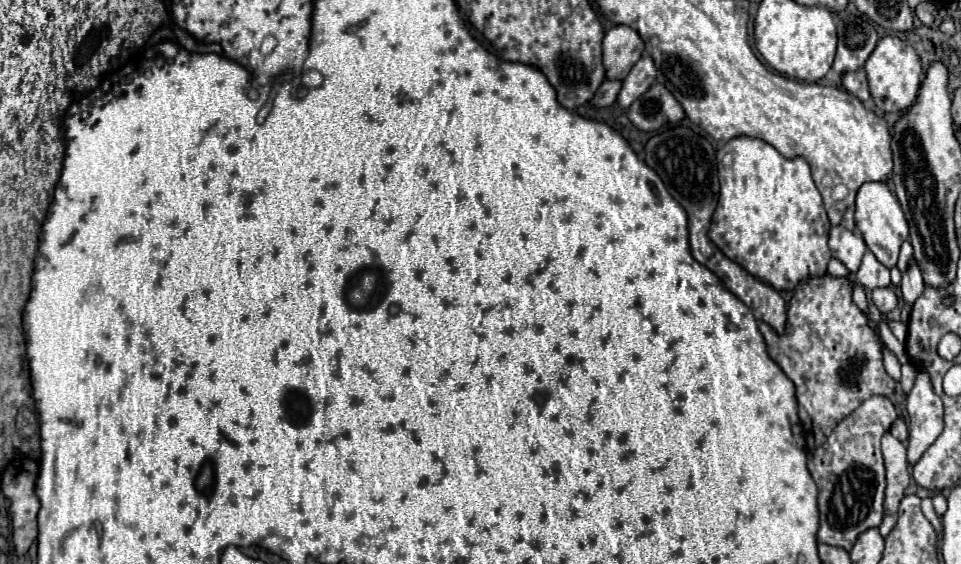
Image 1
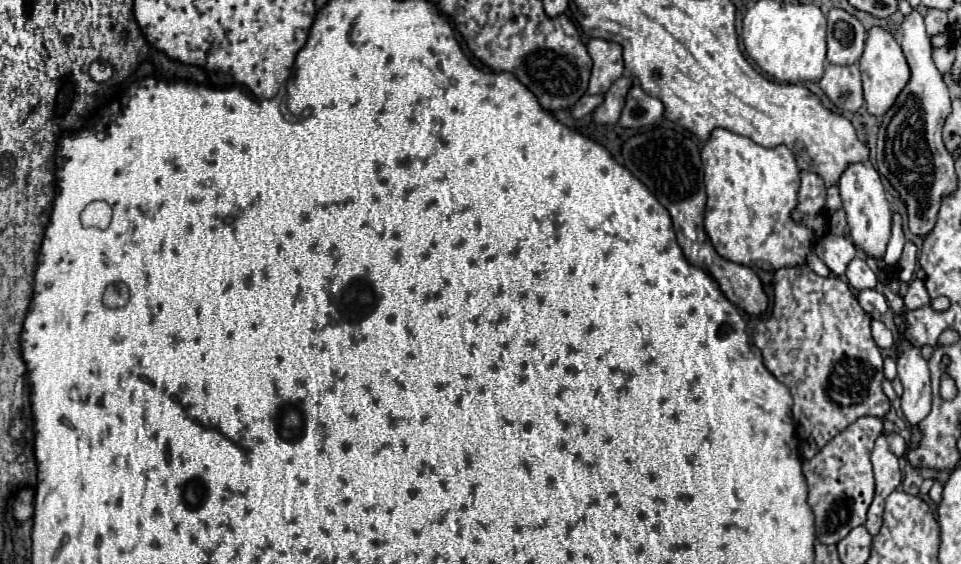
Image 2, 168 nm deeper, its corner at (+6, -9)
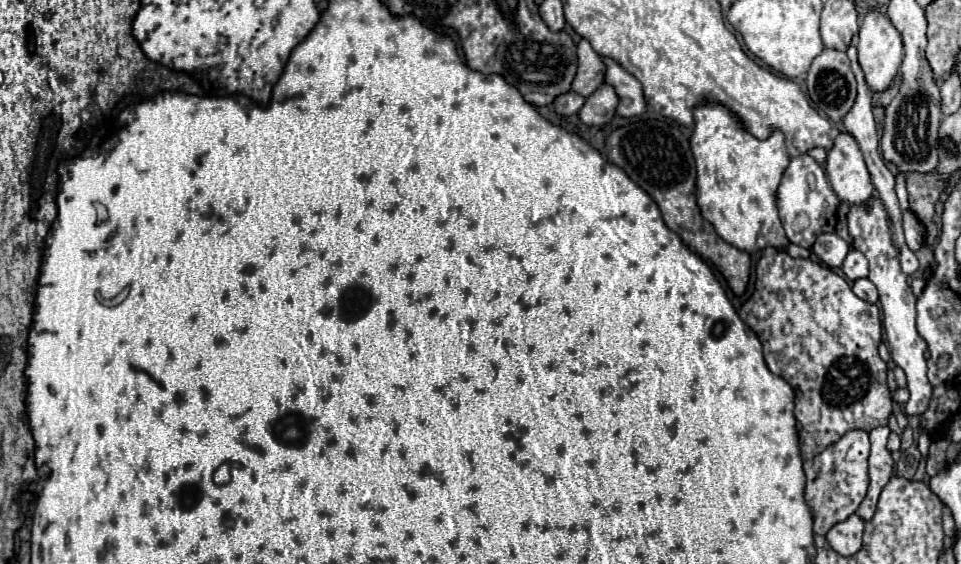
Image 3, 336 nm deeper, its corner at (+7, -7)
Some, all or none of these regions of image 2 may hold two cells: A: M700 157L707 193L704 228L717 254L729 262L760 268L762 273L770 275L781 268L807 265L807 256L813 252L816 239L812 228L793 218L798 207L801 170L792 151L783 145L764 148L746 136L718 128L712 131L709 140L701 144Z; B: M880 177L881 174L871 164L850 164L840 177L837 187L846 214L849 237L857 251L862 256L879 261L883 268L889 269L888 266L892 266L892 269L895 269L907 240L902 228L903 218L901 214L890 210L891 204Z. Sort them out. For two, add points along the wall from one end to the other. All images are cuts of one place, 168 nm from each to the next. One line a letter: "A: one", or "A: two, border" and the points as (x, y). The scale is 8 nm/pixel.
A: one
B: two, border (893, 213), (891, 217), (891, 235), (881, 262)

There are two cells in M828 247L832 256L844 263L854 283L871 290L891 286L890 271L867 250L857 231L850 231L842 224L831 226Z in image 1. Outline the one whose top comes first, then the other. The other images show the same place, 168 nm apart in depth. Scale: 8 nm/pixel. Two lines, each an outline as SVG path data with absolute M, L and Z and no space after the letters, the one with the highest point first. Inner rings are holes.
M842 224L831 226L828 247L835 259L839 259L852 276L857 273L867 246L861 234L846 229Z
M866 250L860 268L853 276L853 281L871 290L891 286L890 271L869 250Z

